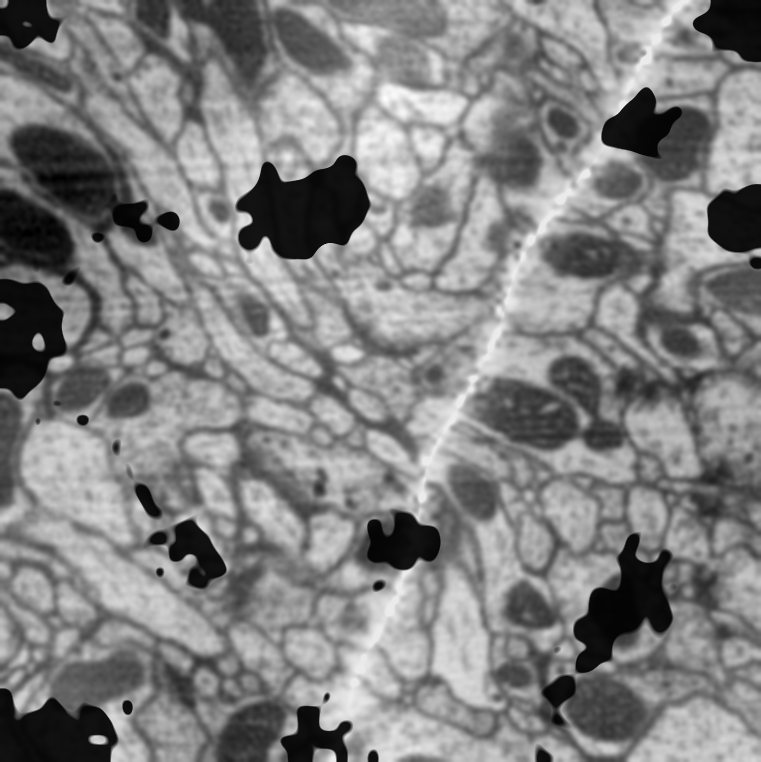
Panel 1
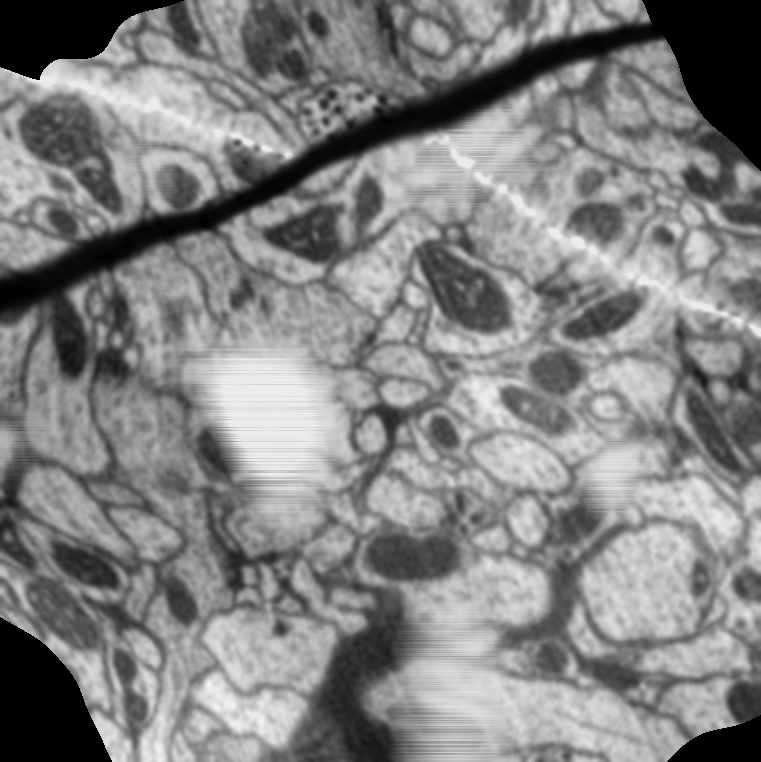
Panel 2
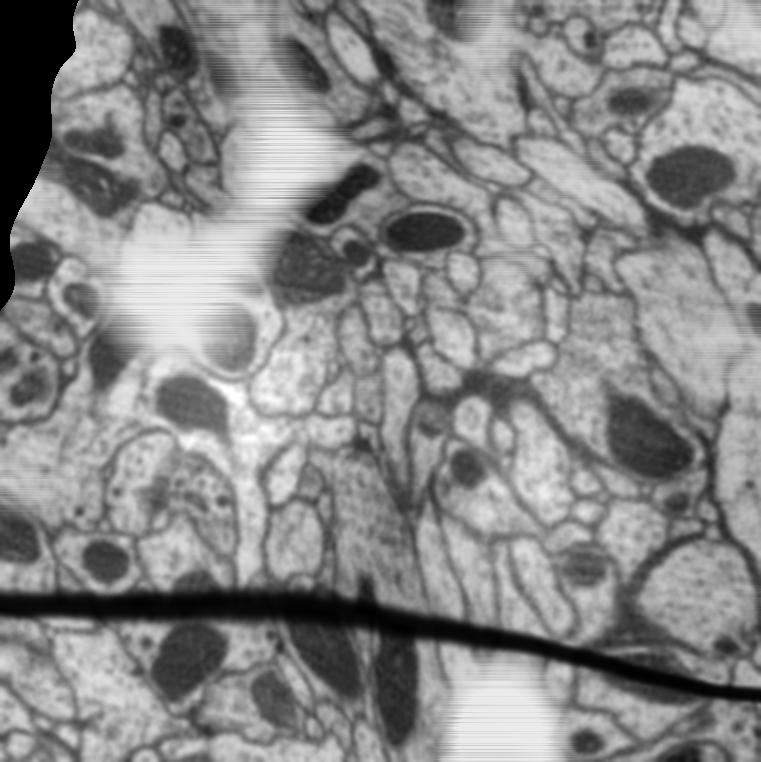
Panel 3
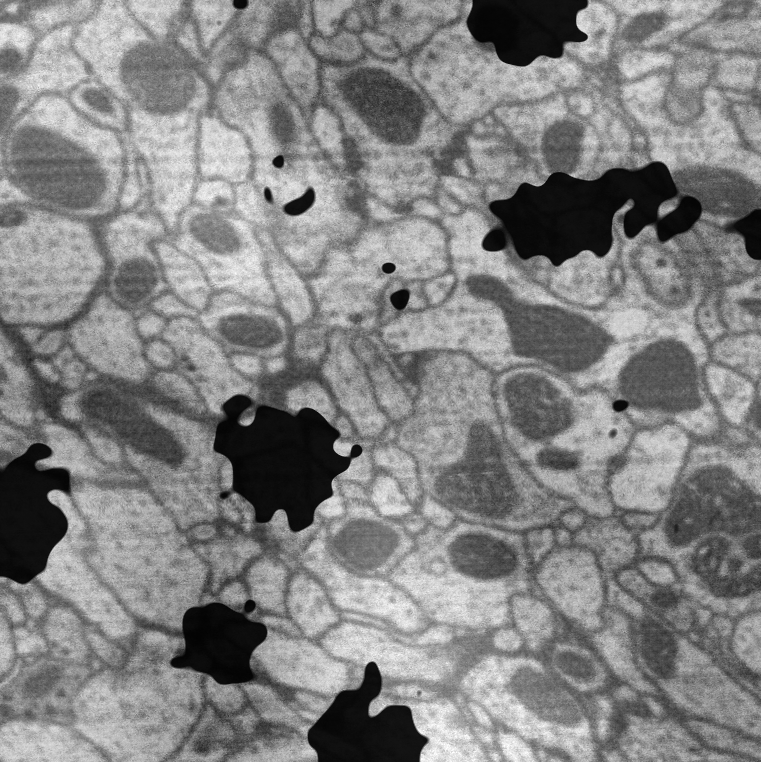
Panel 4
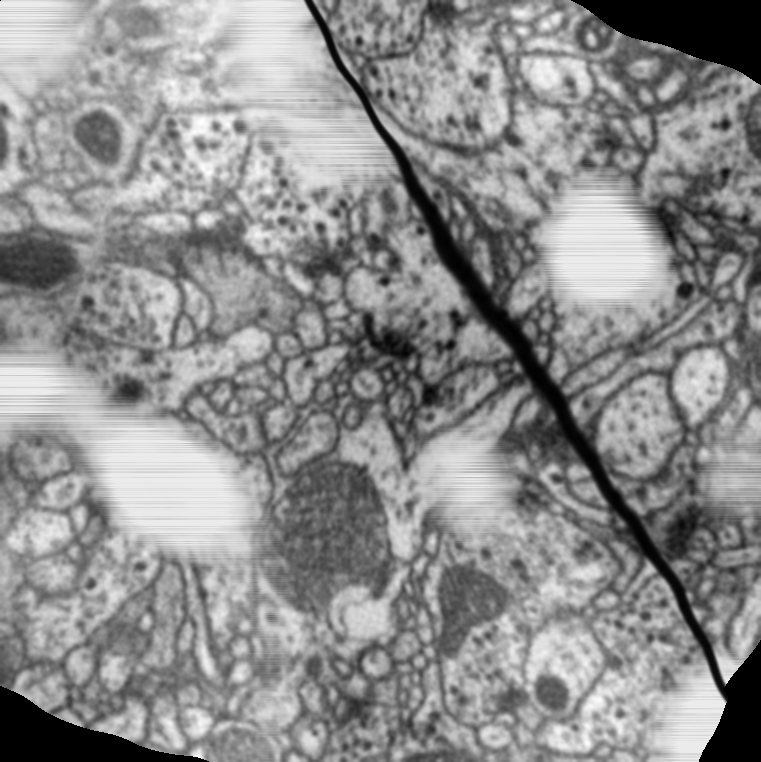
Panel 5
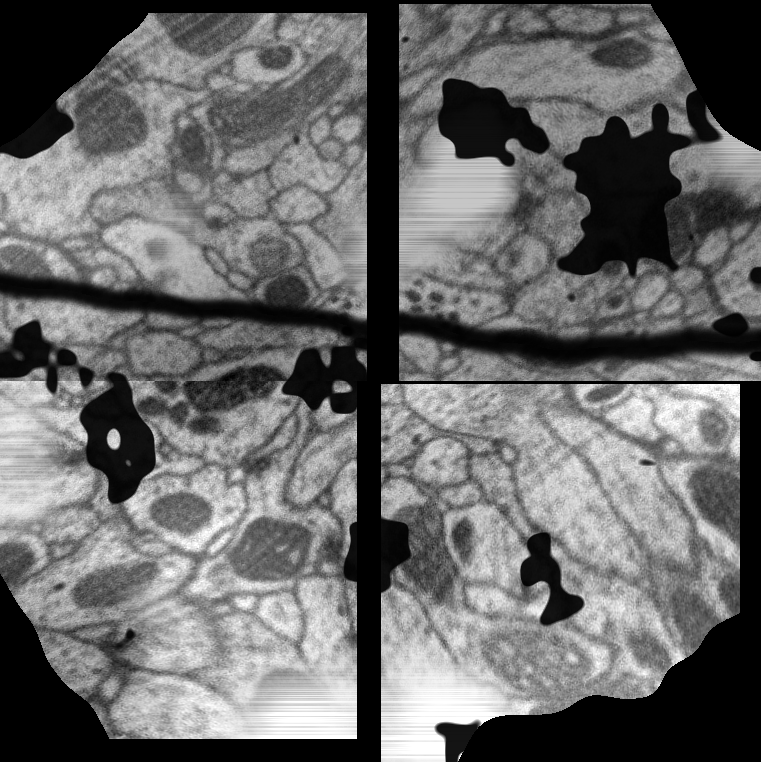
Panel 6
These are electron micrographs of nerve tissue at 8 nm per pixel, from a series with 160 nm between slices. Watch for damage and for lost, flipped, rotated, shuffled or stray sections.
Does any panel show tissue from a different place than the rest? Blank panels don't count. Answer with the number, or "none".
5

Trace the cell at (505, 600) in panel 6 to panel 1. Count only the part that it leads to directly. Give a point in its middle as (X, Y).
(431, 143)

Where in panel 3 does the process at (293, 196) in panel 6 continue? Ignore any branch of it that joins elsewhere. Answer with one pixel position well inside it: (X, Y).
(490, 164)

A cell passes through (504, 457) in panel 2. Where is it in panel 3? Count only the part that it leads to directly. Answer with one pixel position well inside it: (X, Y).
(533, 568)

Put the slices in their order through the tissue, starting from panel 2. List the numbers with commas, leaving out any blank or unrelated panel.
2, 4, 3, 1, 6

